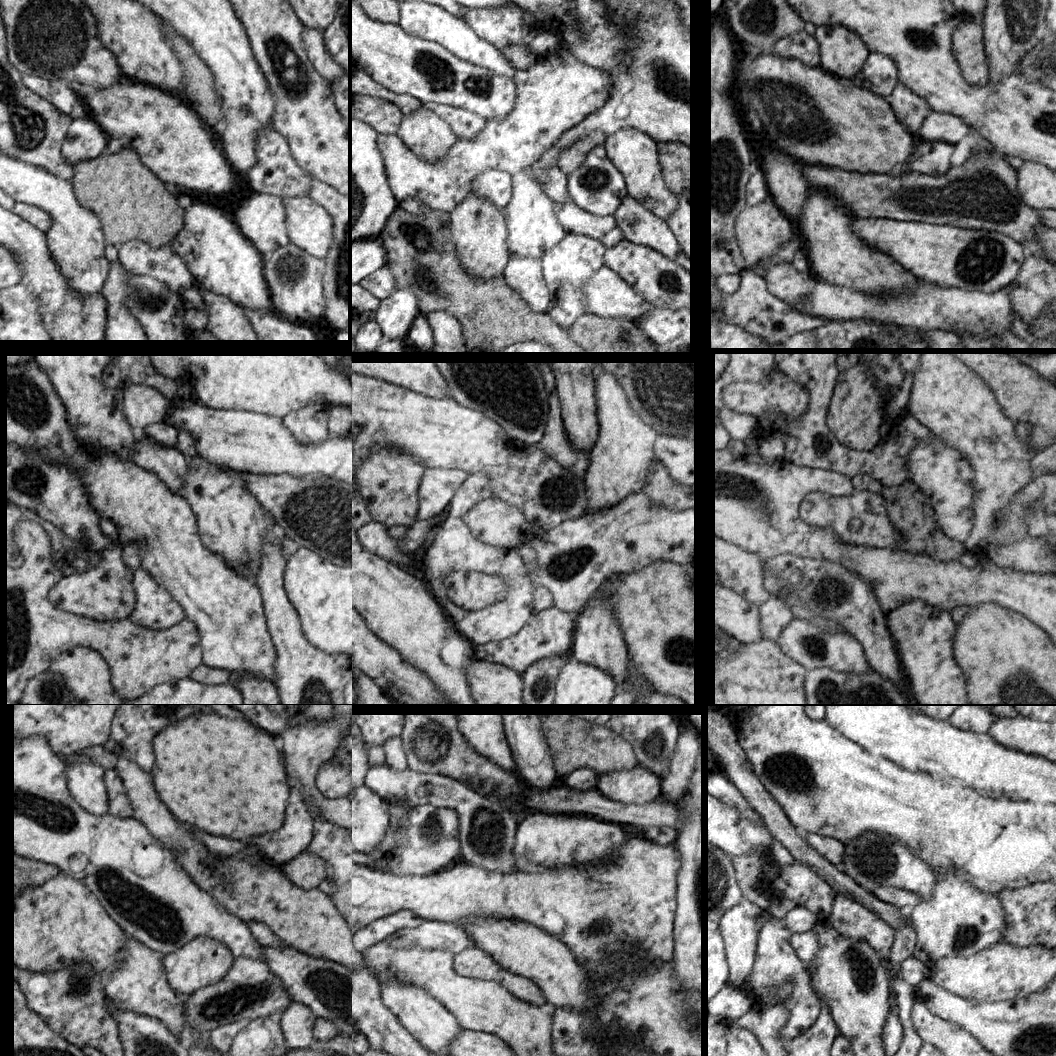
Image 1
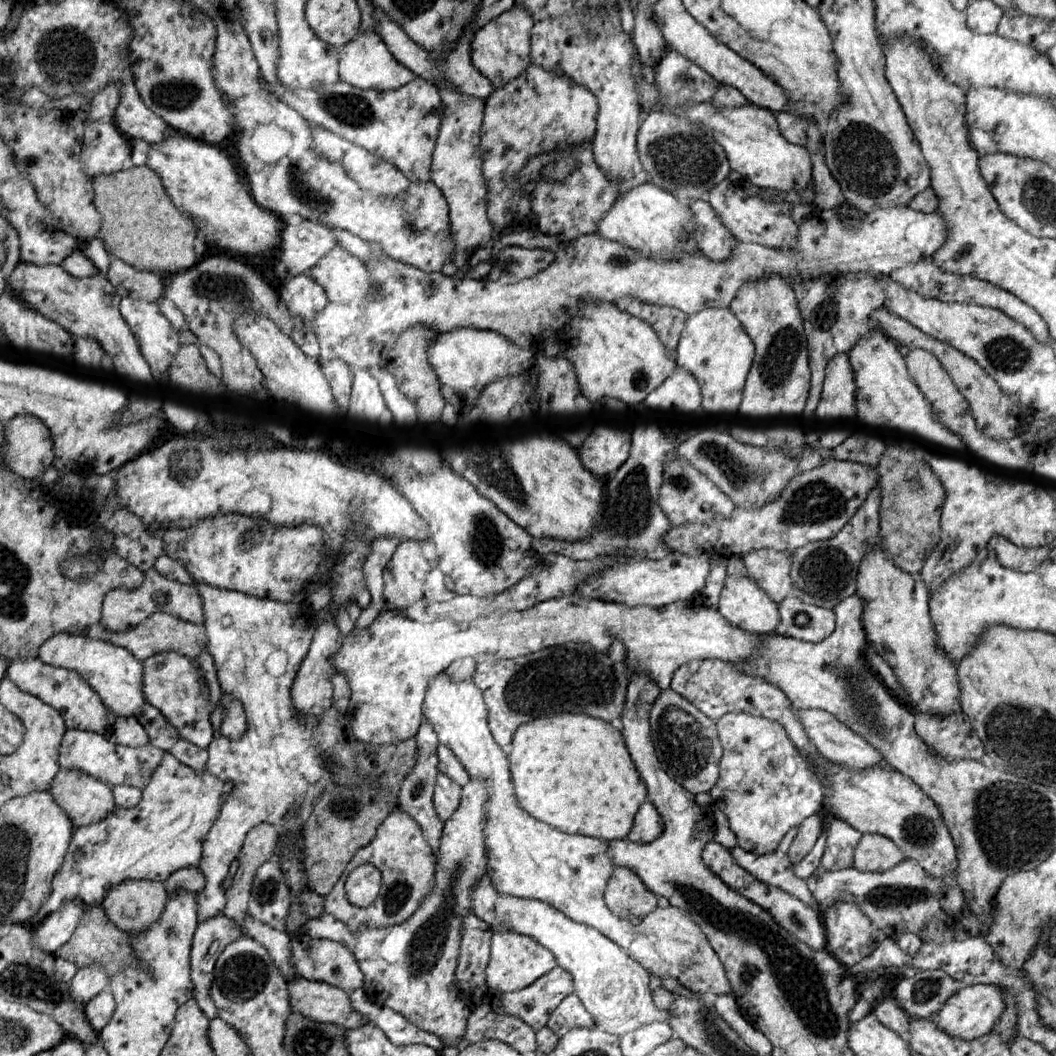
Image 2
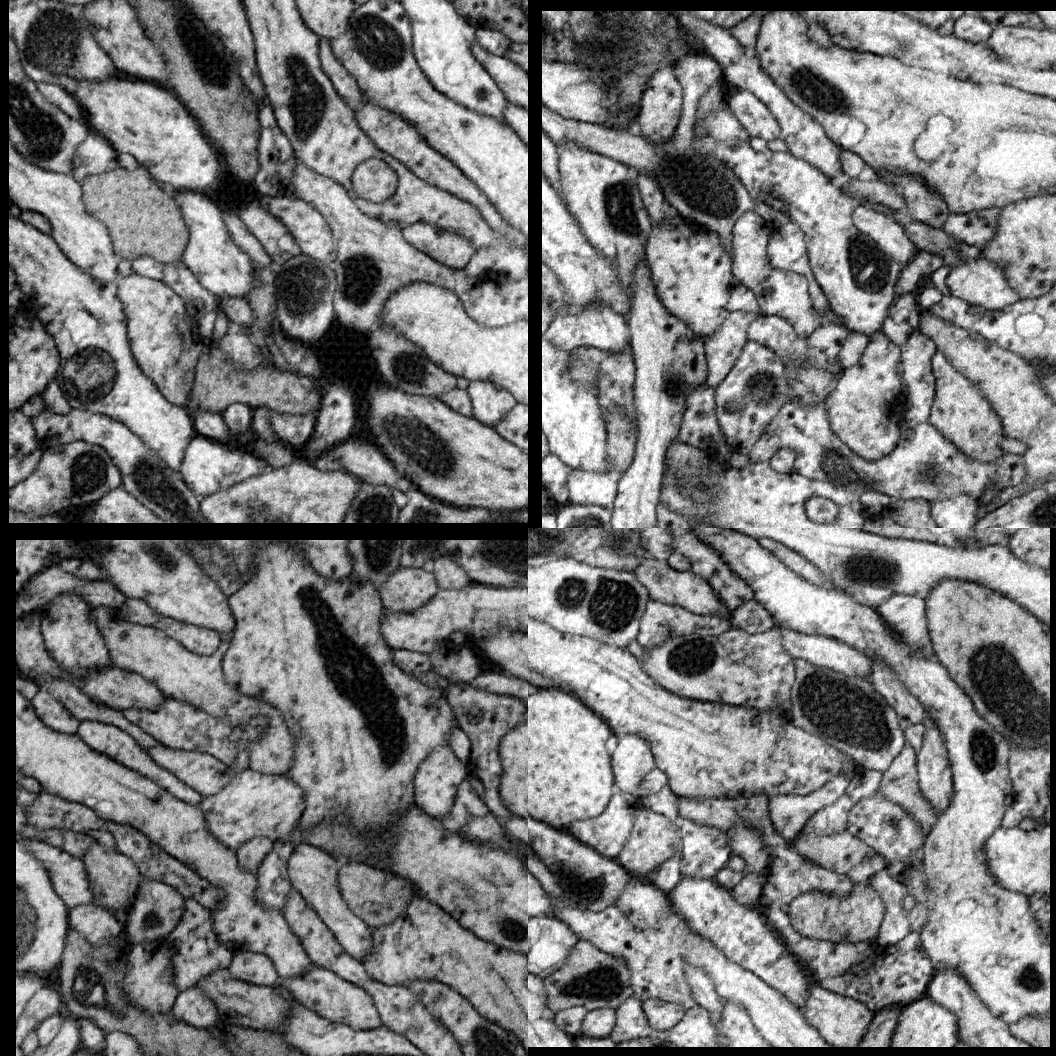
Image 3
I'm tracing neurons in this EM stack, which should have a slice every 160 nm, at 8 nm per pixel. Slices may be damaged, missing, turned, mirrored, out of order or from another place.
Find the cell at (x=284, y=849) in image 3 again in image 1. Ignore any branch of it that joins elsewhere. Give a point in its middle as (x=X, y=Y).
(x=597, y=186)

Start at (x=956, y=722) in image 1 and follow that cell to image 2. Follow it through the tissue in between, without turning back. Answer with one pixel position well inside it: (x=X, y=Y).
(x=982, y=16)

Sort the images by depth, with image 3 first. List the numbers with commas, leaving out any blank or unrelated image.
3, 1, 2

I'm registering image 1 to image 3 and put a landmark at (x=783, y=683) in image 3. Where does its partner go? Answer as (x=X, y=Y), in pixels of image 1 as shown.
(x=800, y=694)

